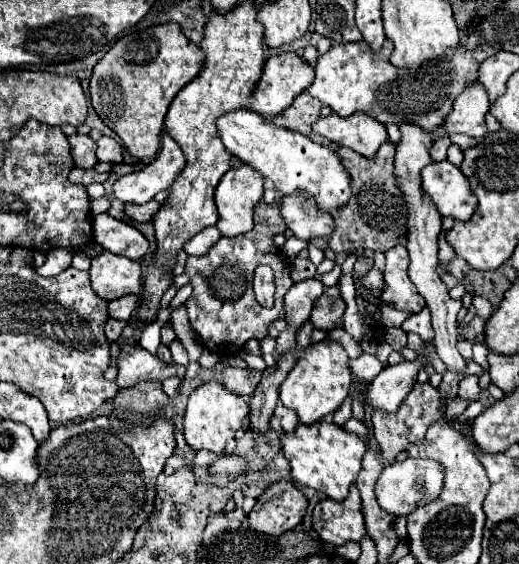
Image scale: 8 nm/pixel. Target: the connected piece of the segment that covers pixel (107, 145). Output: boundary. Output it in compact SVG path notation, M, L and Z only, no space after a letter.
M101 137L97 141L97 159L109 163L123 163L123 147L111 137Z

